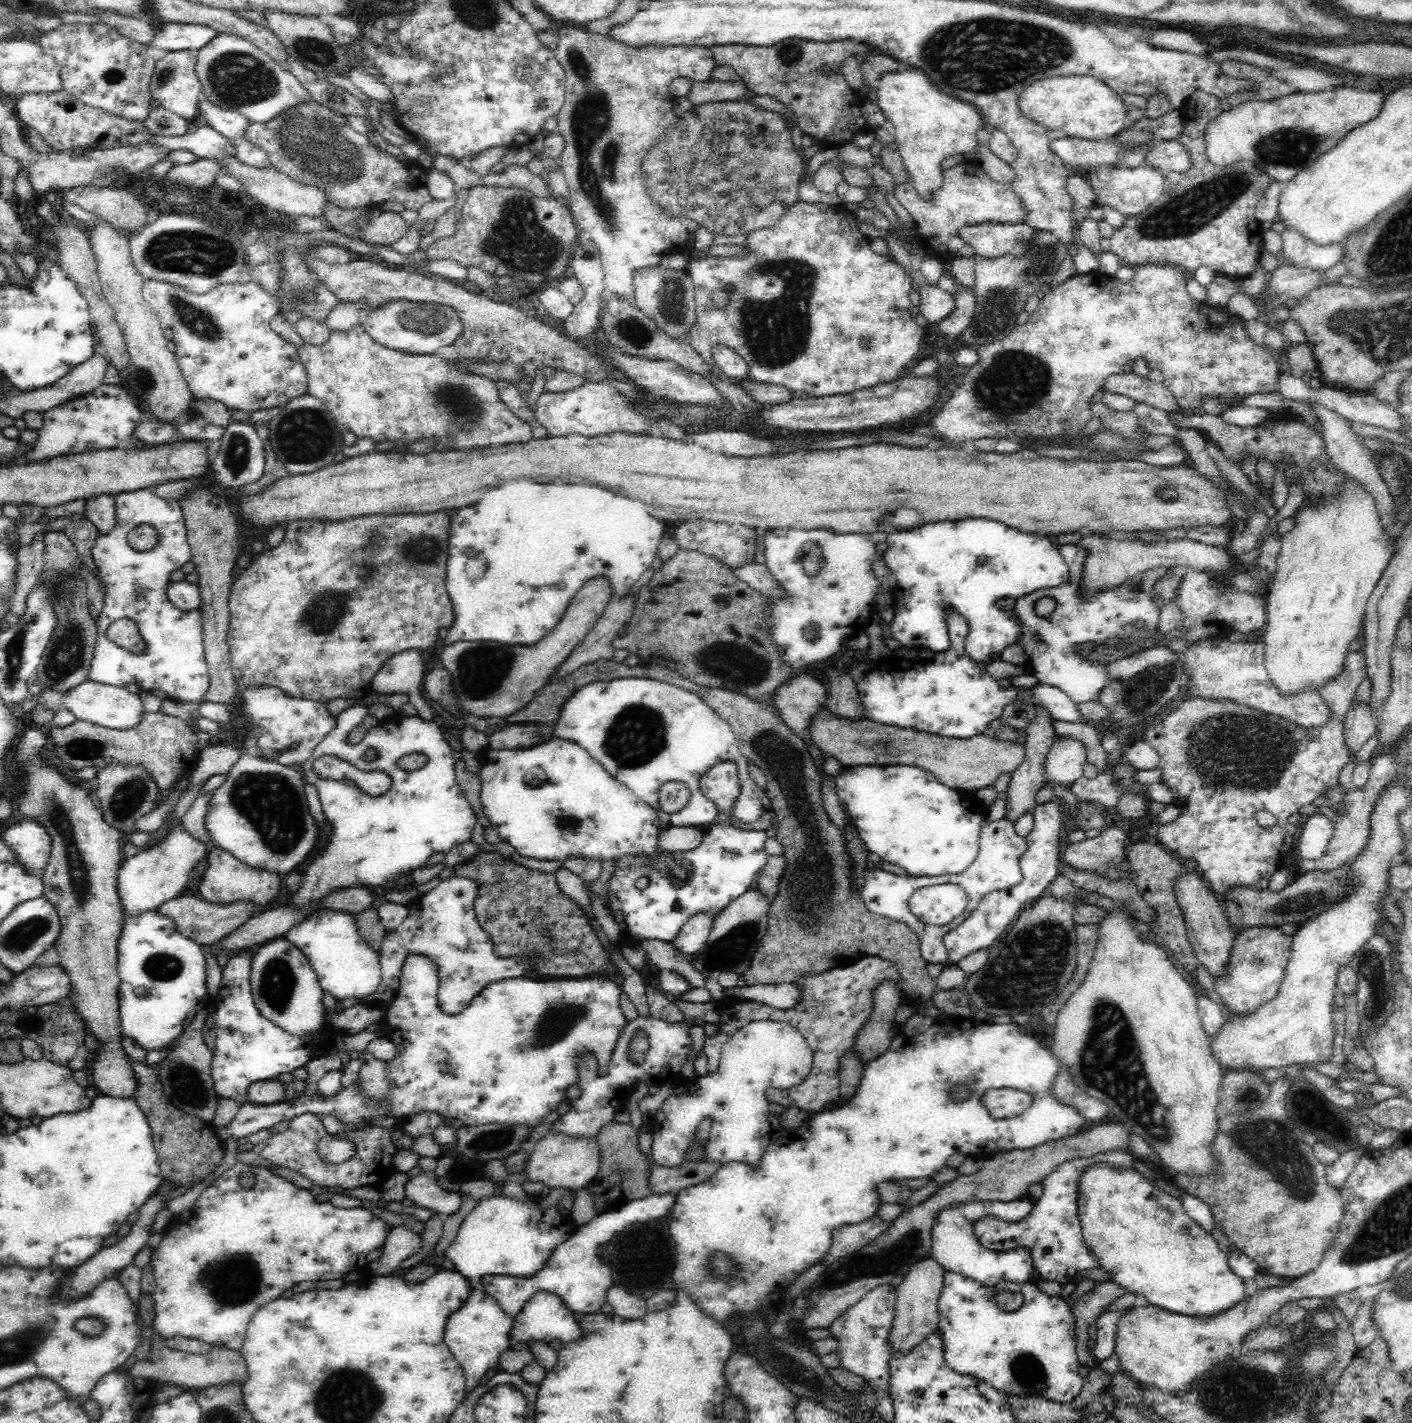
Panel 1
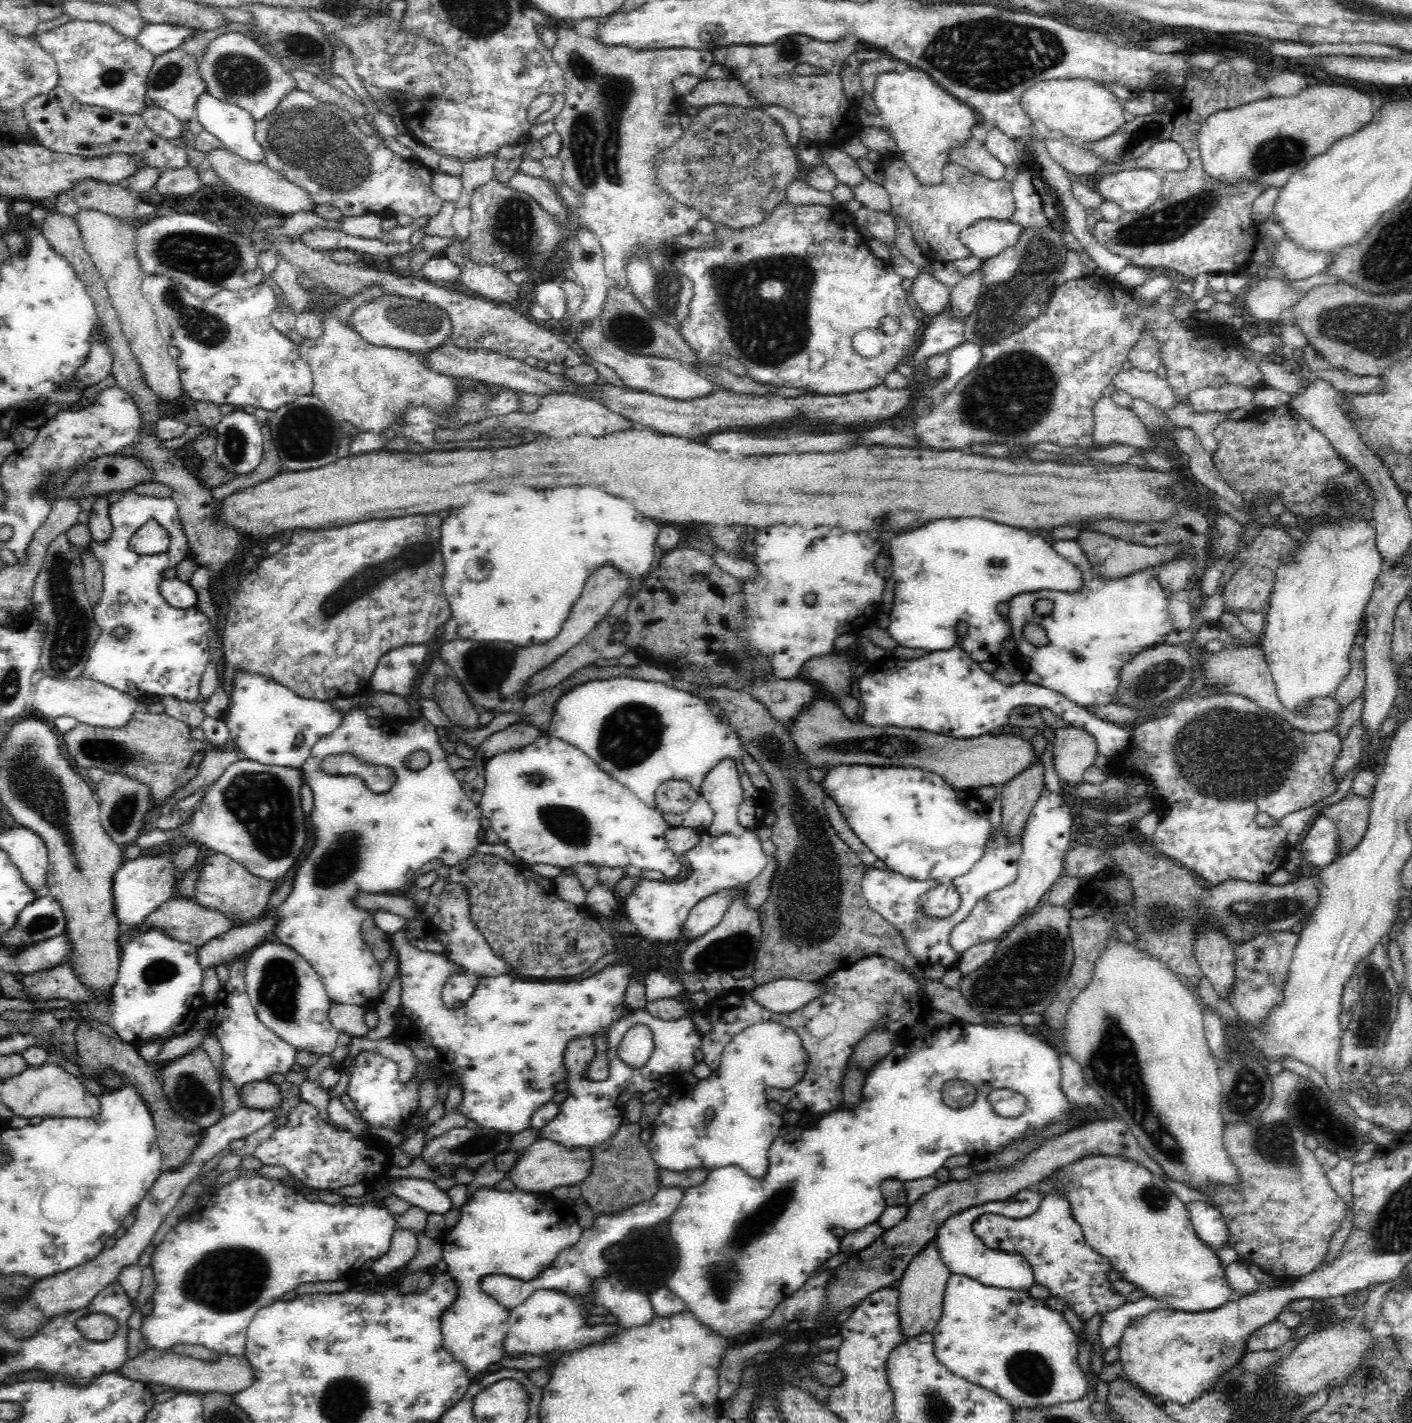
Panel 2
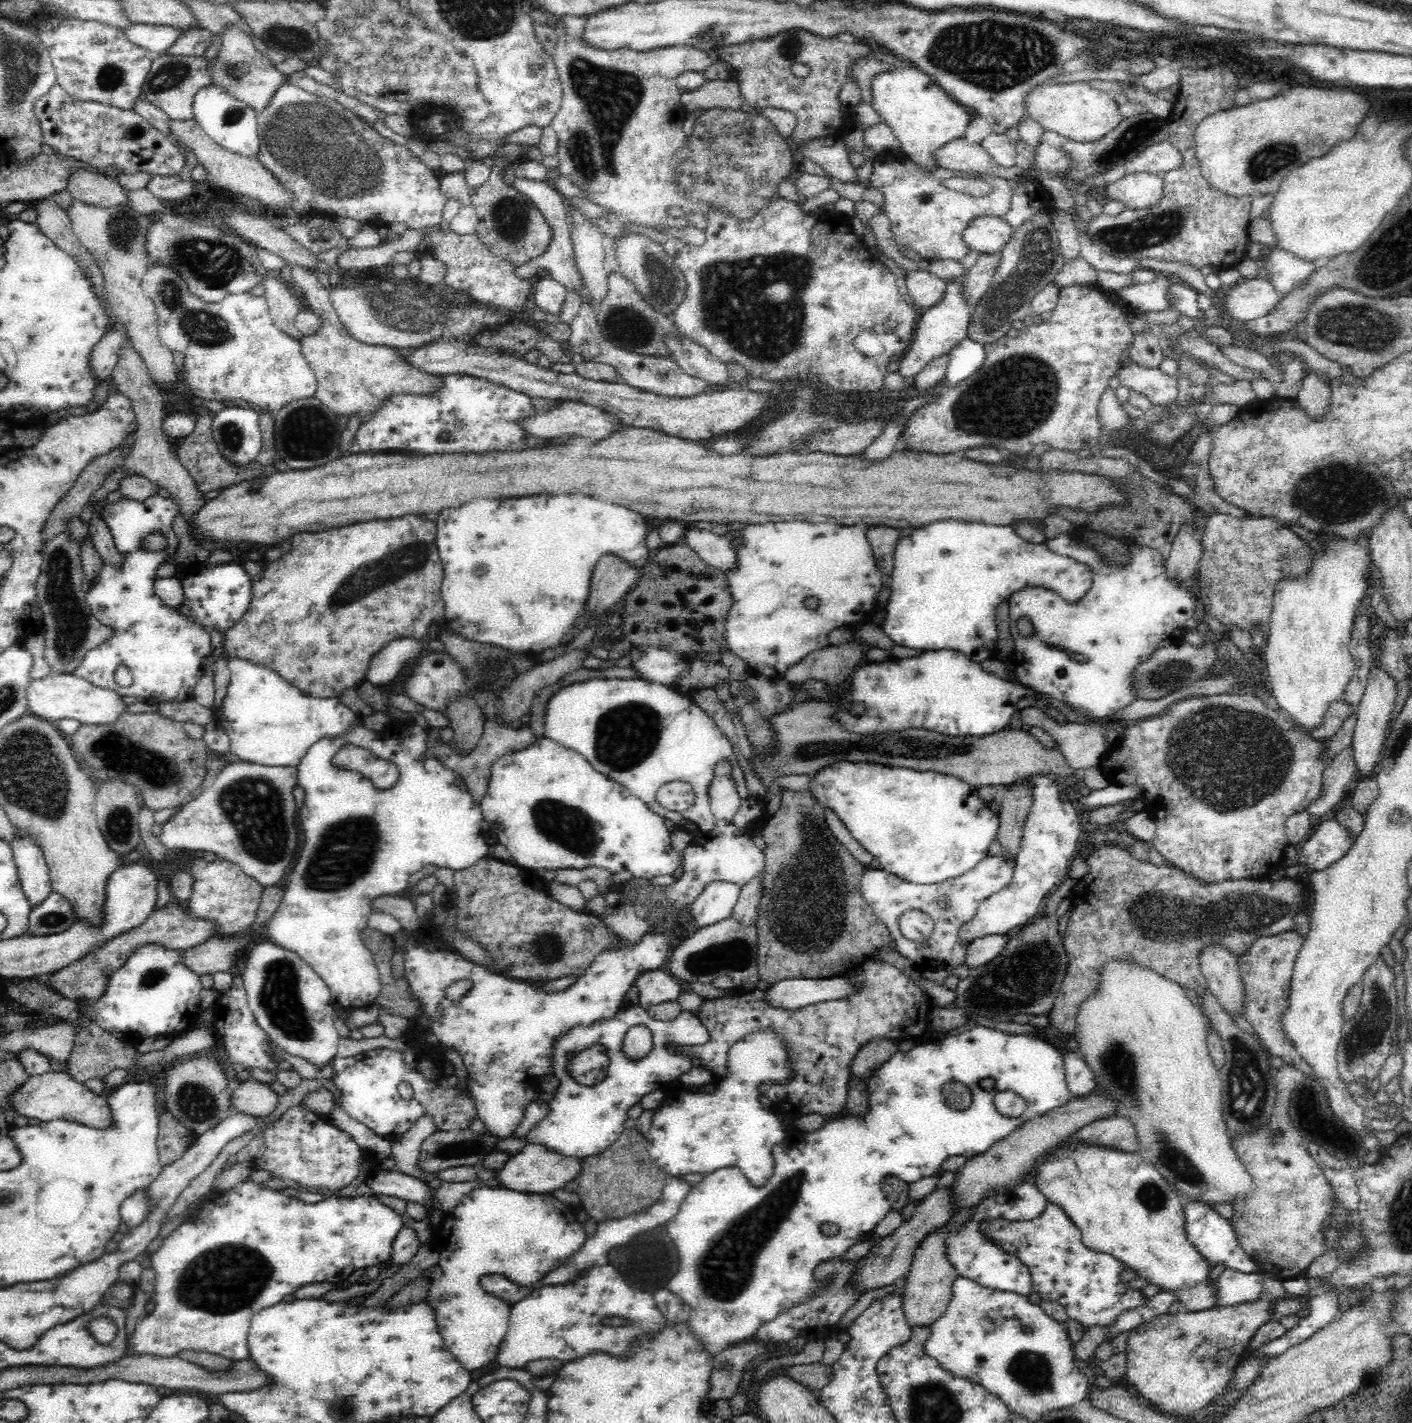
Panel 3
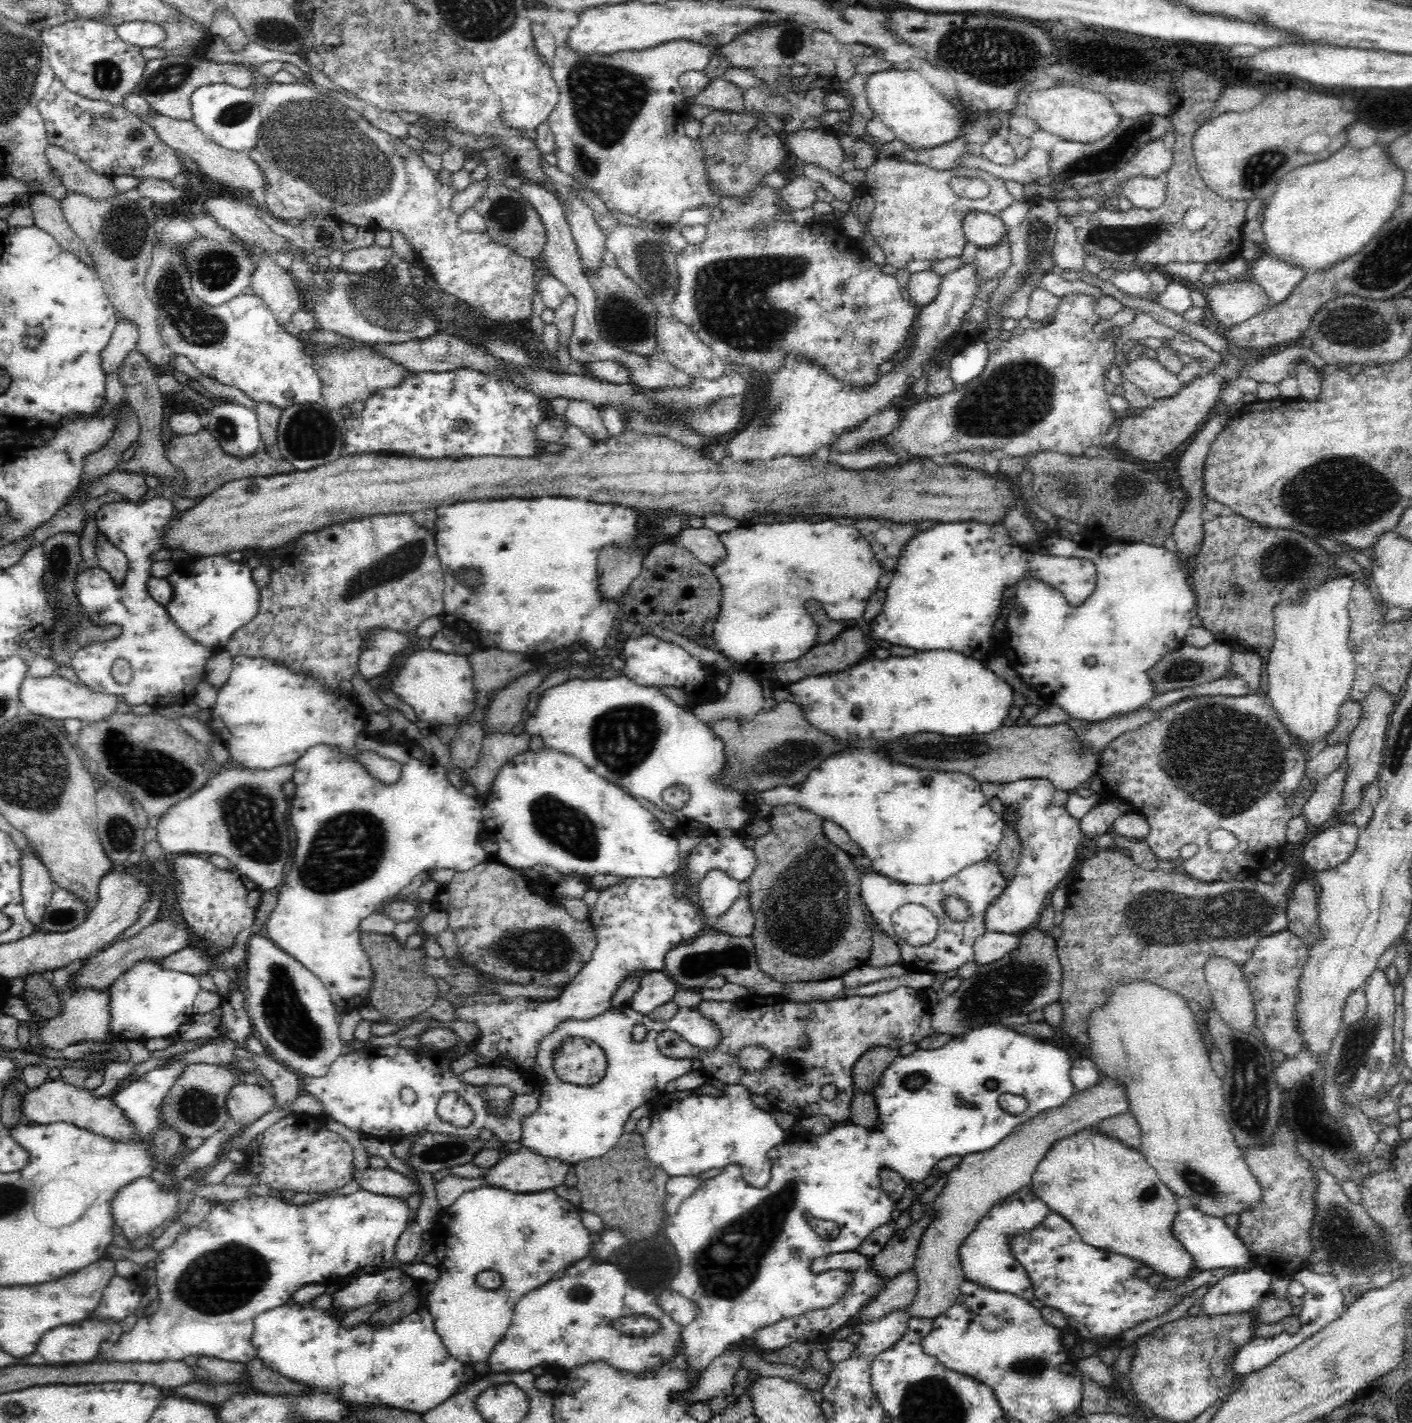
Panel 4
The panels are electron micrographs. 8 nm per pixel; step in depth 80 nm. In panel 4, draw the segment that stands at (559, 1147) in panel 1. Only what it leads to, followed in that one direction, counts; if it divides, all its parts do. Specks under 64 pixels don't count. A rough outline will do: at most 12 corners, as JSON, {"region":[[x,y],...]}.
{"region":[[520,1147],[485,1169],[513,1193],[564,1184],[570,1164]]}

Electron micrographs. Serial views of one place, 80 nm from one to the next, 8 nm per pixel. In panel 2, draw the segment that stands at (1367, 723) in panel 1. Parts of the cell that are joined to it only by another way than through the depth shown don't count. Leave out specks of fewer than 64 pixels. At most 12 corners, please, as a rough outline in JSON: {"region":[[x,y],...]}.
{"region":[[1362,721],[1341,742],[1332,762],[1336,790],[1358,766],[1362,750]]}

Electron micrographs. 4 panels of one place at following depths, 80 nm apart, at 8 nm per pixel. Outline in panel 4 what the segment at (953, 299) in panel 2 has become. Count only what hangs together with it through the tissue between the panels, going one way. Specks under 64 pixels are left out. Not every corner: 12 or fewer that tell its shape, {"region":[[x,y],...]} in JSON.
{"region":[[1006,231],[995,246],[978,249],[979,282],[1005,271],[1012,262]]}

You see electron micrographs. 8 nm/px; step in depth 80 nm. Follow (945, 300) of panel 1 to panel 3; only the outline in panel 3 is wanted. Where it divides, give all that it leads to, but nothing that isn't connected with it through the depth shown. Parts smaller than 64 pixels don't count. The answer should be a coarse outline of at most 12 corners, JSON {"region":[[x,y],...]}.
{"region":[[925,270],[910,272],[905,285],[922,310],[938,304],[945,279]]}

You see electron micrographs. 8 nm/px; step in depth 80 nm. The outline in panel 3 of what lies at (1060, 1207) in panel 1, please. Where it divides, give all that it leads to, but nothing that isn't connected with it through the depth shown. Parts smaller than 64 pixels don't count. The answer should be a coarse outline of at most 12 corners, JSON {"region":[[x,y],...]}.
{"region":[[1047,1201],[980,1230],[1030,1271],[1033,1292],[1109,1330],[1152,1300],[1117,1258],[1084,1246]]}

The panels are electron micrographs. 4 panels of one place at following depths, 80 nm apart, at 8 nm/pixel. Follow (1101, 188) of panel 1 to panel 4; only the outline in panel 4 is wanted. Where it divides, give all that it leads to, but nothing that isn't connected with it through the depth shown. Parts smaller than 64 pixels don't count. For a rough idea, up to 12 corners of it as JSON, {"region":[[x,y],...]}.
{"region":[[1136,175],[1120,190],[1134,207],[1152,210],[1165,202],[1167,183]]}

